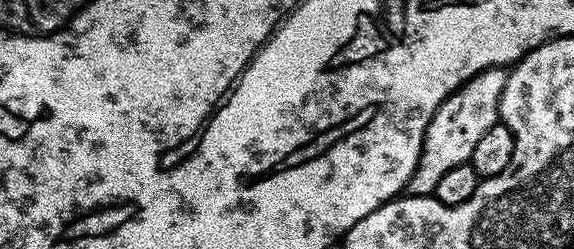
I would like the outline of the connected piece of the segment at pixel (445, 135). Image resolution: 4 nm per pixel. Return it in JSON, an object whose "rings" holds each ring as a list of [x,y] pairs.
{"rings":[[[490,67],[473,75],[460,90],[439,105],[426,130],[420,161],[406,186],[409,194],[433,196],[437,183],[443,179],[444,173],[448,173],[448,169],[456,169],[456,165],[470,161],[472,149],[476,149],[480,137],[484,137],[484,133],[488,133],[488,129],[499,122],[498,106],[506,77],[507,72],[503,68]]]}

